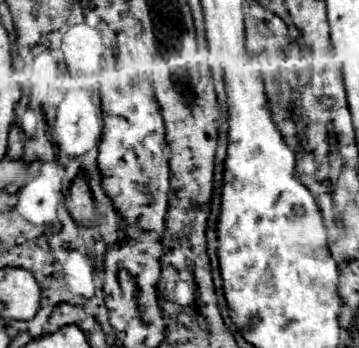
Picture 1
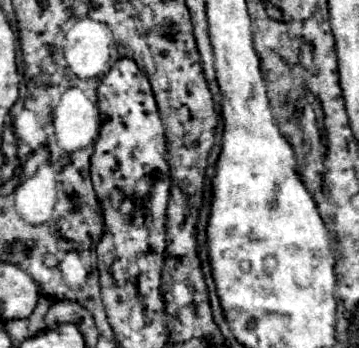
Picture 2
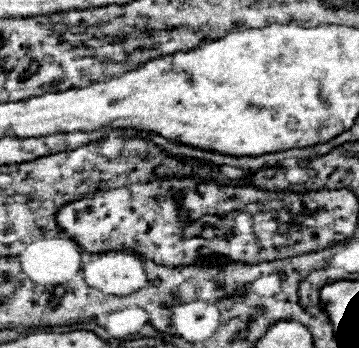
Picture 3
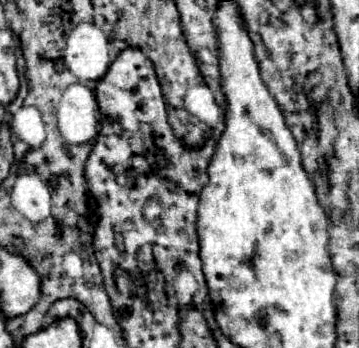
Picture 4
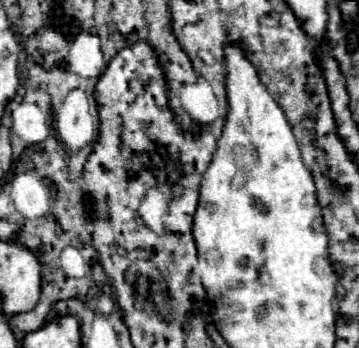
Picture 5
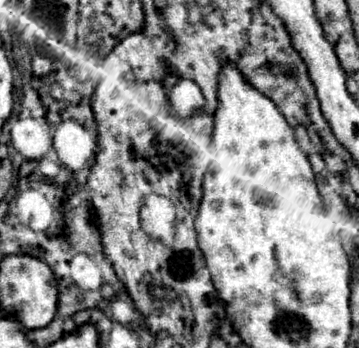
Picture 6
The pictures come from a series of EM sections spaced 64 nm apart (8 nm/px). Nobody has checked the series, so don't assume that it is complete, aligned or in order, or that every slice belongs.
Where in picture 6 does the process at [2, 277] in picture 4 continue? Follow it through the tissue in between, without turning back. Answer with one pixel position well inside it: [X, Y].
[28, 289]

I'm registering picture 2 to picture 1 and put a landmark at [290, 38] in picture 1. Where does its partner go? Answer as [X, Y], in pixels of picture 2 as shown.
[294, 37]

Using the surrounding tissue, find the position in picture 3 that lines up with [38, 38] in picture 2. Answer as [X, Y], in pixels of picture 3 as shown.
[36, 308]

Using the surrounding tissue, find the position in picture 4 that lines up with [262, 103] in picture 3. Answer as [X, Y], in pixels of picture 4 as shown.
[255, 253]

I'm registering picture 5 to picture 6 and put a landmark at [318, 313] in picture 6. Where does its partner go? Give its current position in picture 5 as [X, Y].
[301, 324]

